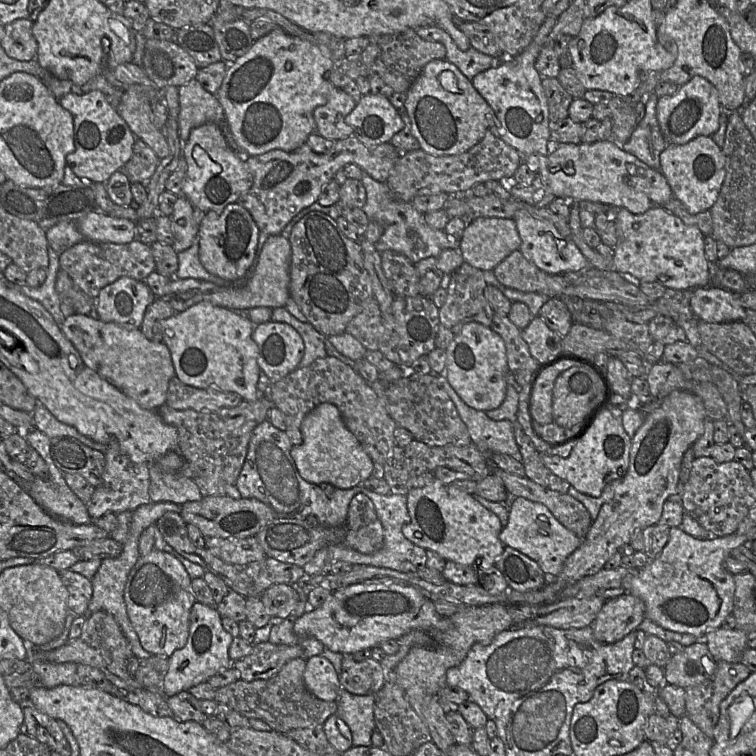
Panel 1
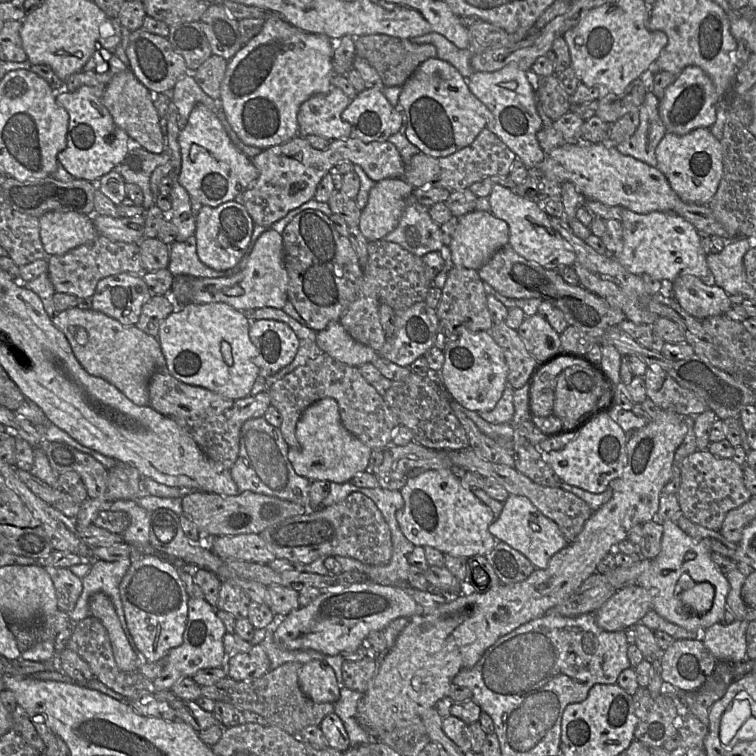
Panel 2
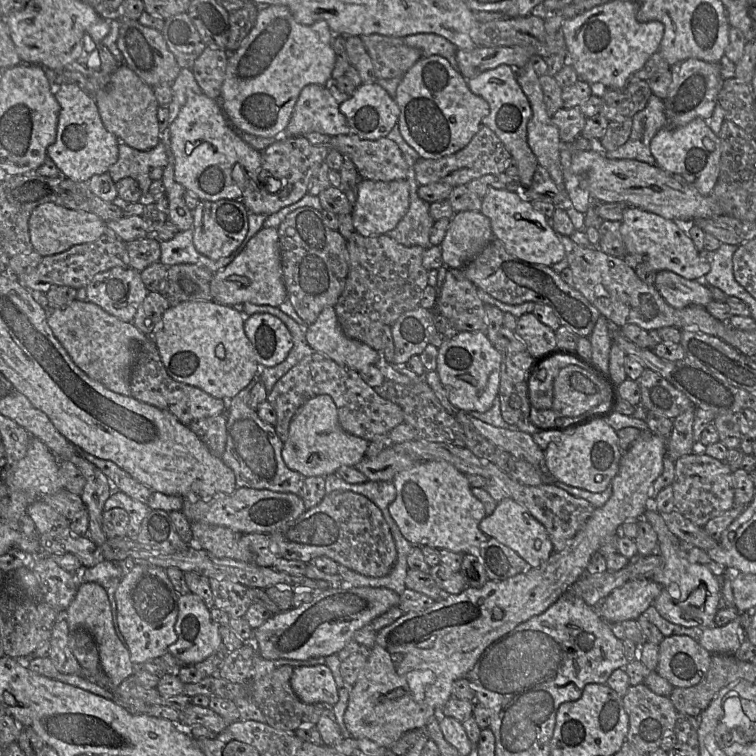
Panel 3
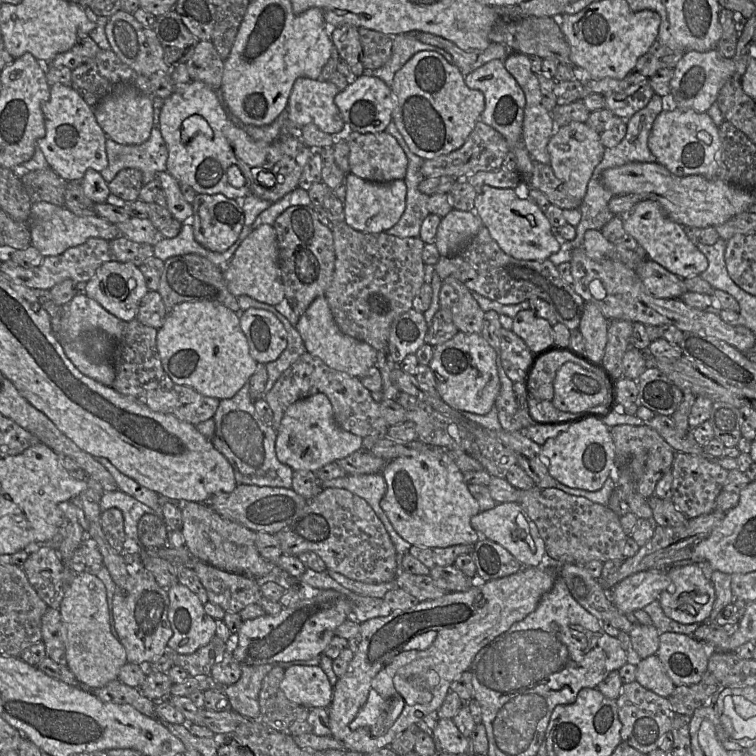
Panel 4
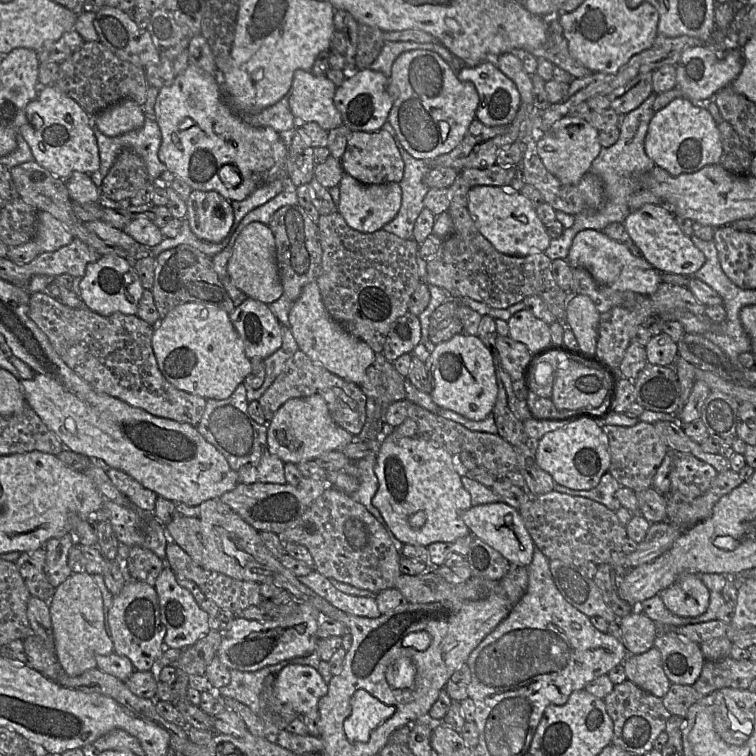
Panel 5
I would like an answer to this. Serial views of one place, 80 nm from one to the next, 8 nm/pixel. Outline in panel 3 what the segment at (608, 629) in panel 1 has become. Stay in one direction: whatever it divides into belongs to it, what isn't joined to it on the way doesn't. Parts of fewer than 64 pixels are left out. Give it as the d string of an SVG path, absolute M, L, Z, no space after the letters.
M631 579L593 608L609 624L637 620L661 592L662 586L652 579Z

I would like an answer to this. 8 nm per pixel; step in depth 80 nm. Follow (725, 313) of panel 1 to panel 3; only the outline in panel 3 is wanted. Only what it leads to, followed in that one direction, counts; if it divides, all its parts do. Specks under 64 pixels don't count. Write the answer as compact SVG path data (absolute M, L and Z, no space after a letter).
M671 271L656 273L654 286L663 299L672 307L706 307L714 298L710 288L699 280L689 280Z

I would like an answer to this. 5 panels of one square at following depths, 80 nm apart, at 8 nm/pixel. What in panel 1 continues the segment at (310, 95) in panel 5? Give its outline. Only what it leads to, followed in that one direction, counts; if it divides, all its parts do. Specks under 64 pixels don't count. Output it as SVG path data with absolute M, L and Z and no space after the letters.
M333 87L329 92L327 103L318 106L313 112L315 132L332 141L354 136L354 130L346 123L345 118L356 104L348 93Z

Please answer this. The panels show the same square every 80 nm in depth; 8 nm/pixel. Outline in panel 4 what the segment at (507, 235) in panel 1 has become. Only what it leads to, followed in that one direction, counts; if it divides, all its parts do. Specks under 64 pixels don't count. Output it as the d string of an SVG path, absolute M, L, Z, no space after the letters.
M451 210L441 219L435 237L440 255L450 256L459 252L482 226L474 211Z

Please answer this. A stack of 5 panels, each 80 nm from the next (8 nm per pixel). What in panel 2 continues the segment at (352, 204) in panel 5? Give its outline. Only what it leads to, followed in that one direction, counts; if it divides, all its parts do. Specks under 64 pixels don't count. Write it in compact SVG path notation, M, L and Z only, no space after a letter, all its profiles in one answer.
M388 178L375 183L369 192L368 201L361 210L359 229L368 241L383 239L398 225L406 200L413 187L402 178Z

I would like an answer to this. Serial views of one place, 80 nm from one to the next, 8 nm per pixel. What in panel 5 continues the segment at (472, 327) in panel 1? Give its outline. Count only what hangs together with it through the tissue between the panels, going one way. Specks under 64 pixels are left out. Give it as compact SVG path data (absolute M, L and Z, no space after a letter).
M461 332L436 345L430 341L424 344L430 352L424 364L435 404L473 421L482 421L490 415L497 399L498 386L491 352L480 338Z

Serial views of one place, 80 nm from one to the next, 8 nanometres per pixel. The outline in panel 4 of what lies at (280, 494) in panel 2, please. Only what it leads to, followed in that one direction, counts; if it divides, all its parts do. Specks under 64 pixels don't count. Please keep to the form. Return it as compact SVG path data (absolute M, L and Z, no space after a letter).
M249 382L234 397L220 400L212 419L215 423L215 433L211 442L230 462L237 485L292 488L294 470L277 458L275 452L277 432L257 415L254 401L250 397Z

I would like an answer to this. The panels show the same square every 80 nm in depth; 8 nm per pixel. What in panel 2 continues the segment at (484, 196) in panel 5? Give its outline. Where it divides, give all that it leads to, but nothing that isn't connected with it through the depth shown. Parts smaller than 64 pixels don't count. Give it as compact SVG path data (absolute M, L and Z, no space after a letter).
M499 184L493 185L488 199L491 206L490 212L508 224L508 244L520 256L546 269L555 270L559 266L573 266L575 252L572 246L553 228L550 216L541 208L540 204Z

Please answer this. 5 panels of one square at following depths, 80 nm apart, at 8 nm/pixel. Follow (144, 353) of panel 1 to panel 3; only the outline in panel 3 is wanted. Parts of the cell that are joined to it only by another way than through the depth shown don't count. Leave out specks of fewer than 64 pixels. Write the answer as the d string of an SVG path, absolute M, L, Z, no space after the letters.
M78 299L62 308L49 308L47 322L72 361L87 376L115 393L131 396L130 376L138 344L147 337L132 322L123 322L100 306Z

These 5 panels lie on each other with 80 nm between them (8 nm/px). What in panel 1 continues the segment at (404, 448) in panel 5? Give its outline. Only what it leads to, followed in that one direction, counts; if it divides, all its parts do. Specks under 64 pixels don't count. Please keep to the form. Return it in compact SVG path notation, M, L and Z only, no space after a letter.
M434 481L410 490L406 499L410 522L402 527L402 532L415 546L465 566L494 566L503 553L505 546L499 539L503 526L498 516L455 485Z

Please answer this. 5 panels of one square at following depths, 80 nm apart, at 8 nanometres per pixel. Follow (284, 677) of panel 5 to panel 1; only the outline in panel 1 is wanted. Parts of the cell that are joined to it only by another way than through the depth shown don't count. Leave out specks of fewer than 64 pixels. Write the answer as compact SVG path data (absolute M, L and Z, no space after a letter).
M323 655L307 659L303 679L307 689L324 701L337 701L342 690L339 675Z

